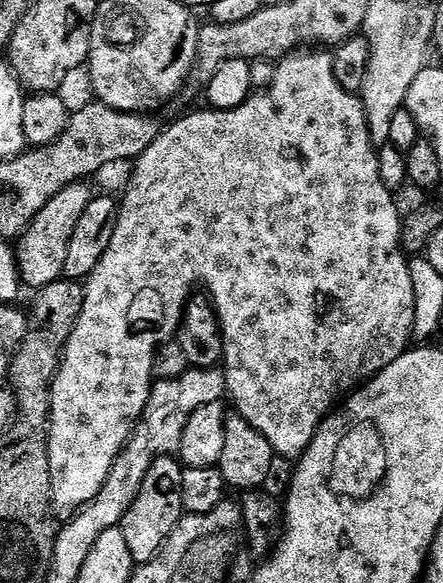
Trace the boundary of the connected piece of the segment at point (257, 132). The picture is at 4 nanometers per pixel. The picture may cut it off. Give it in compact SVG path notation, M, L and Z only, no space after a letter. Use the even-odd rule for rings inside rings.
M296 50L283 57L282 60L275 64L275 77L269 87L256 91L241 106L237 106L233 110L206 110L207 112L195 112L192 116L183 116L176 124L167 124L163 132L153 142L153 146L149 146L149 150L145 150L145 154L141 154L139 159L134 161L131 172L131 181L127 184L127 201L124 199L119 205L119 217L117 218L117 230L113 230L113 239L109 241L109 250L105 250L105 258L101 258L101 262L97 262L97 266L91 271L91 275L85 281L85 291L83 293L83 309L77 318L77 322L73 326L73 334L69 338L69 342L63 348L63 361L59 364L59 372L55 376L55 380L51 384L51 423L47 434L47 449L49 450L49 470L51 471L51 503L56 513L74 514L79 509L91 504L97 498L97 494L101 490L101 486L105 486L105 478L109 478L109 470L113 470L113 462L117 462L117 458L123 452L123 447L127 441L131 439L131 433L135 431L135 425L139 419L143 417L143 412L147 408L147 403L151 397L154 376L154 360L158 354L159 348L163 344L169 343L176 339L179 331L179 325L183 322L183 311L188 300L191 299L195 288L200 284L202 291L210 296L212 304L215 305L215 312L219 315L219 325L223 331L223 354L225 357L225 371L227 374L227 396L235 399L234 411L238 415L243 416L250 424L256 428L261 434L265 434L265 438L269 442L269 446L273 446L276 457L283 456L290 462L298 461L303 451L313 442L315 431L319 429L320 424L335 411L337 405L348 394L355 391L356 388L367 383L372 376L376 376L381 370L385 370L385 366L389 366L393 362L397 362L397 358L401 358L401 354L405 354L409 345L412 343L412 332L414 330L415 310L414 310L414 288L413 279L410 277L410 266L408 257L403 250L401 242L401 230L403 229L403 221L401 219L401 211L395 205L396 197L387 189L385 182L381 182L381 170L379 169L379 153L377 145L371 140L371 131L367 125L367 115L363 109L363 101L354 92L346 92L341 86L341 82L337 82L337 78L333 74L333 58L331 52L327 50Z

